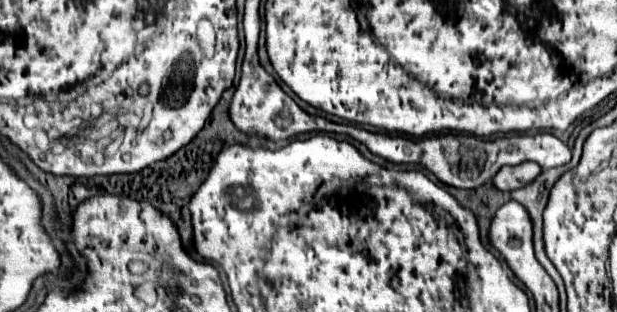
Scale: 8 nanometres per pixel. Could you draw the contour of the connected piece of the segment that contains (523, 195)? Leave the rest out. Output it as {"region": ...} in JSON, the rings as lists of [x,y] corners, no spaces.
{"region":[[[574,163],[564,165],[564,167],[556,167],[556,169],[550,169],[550,171],[542,171],[530,185],[524,185],[524,187],[520,187],[520,189],[516,189],[516,191],[510,191],[510,199],[516,201],[516,203],[520,203],[520,205],[528,211],[528,215],[530,215],[530,219],[532,219],[532,225],[534,225],[534,251],[536,251],[536,259],[538,259],[540,265],[546,269],[546,273],[554,279],[554,283],[556,283],[556,287],[558,287],[560,291],[564,289],[562,277],[558,275],[556,267],[548,261],[548,257],[546,257],[546,253],[544,253],[544,241],[542,241],[542,211],[544,211],[544,207],[546,207],[548,193],[550,193],[550,189],[554,187],[556,179],[558,179],[562,173],[566,173],[572,165],[574,165]]]}

